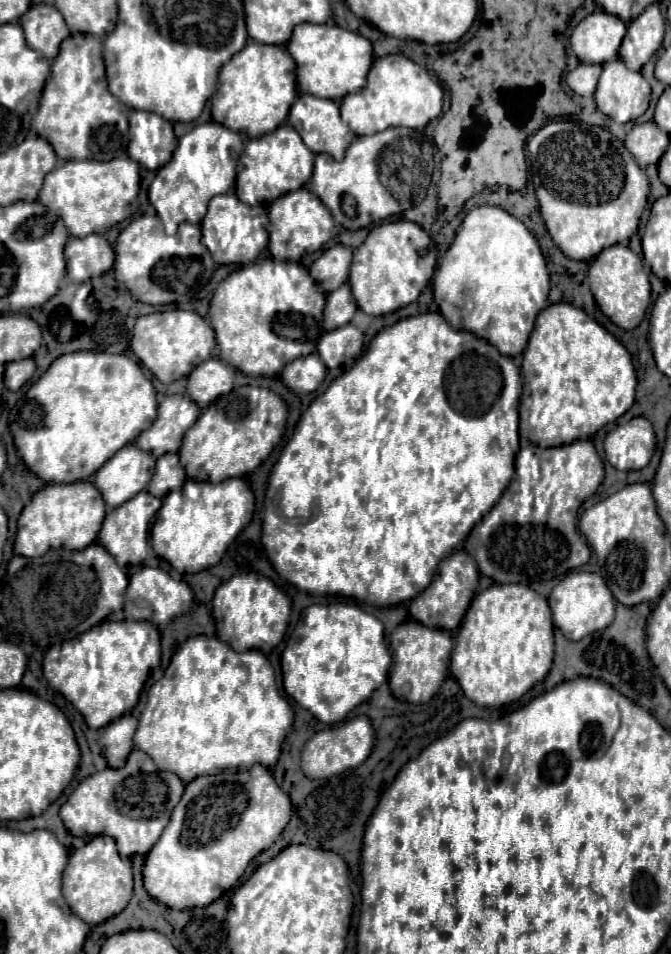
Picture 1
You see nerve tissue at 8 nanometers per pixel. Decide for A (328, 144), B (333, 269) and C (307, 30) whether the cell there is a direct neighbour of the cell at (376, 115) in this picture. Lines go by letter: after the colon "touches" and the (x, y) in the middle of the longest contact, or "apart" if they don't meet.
A: touches (344, 121)
B: apart
C: touches (364, 85)

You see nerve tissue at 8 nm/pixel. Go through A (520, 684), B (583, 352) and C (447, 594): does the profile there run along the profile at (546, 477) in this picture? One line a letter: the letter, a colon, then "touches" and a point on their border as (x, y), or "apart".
A: touches (512, 583)
B: touches (551, 446)
C: touches (474, 560)

